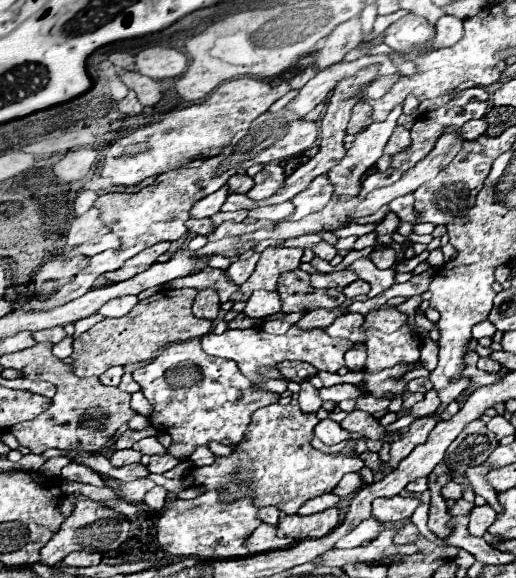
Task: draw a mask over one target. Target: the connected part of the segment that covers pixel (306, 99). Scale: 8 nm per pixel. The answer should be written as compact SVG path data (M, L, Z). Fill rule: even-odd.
M380 54L380 56L362 56L354 62L340 62L334 64L330 68L320 70L306 86L302 86L298 90L298 94L288 102L288 110L294 112L298 118L302 118L304 114L308 114L312 108L316 108L320 102L324 102L324 98L328 96L328 92L346 76L354 76L360 68L370 66L370 64L380 64L380 72L378 74L394 74L396 66L390 62L388 56Z

